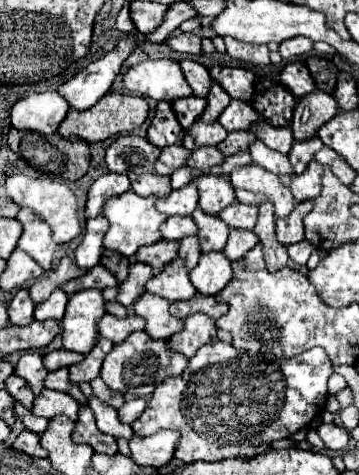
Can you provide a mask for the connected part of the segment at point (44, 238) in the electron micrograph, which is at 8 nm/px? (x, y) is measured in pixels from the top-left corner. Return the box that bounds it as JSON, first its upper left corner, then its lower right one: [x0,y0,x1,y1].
[16,207,58,269]

